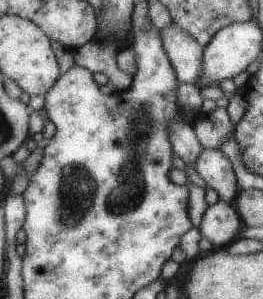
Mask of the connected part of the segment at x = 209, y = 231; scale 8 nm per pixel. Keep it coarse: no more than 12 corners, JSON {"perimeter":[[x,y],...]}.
{"perimeter":[[219,199],[205,209],[198,229],[219,249],[243,222],[234,205]]}

